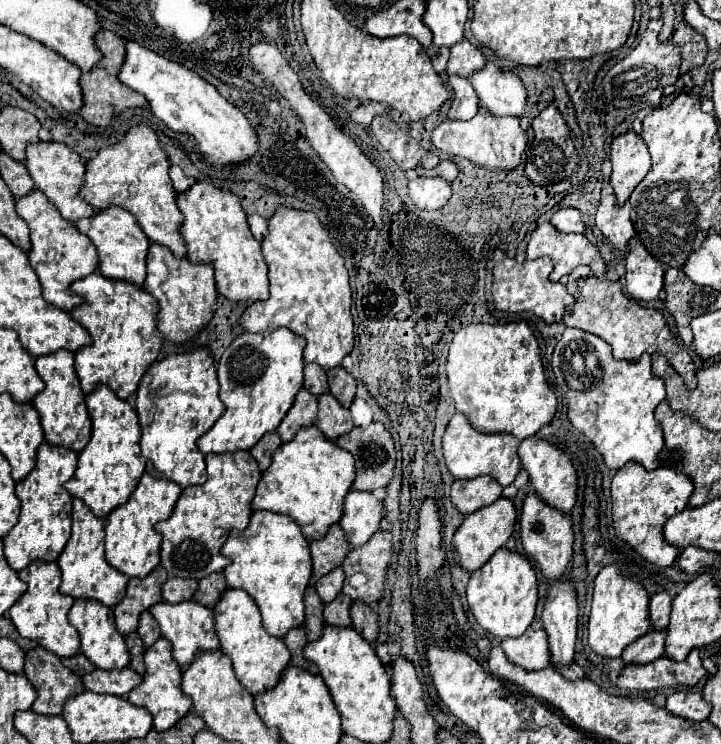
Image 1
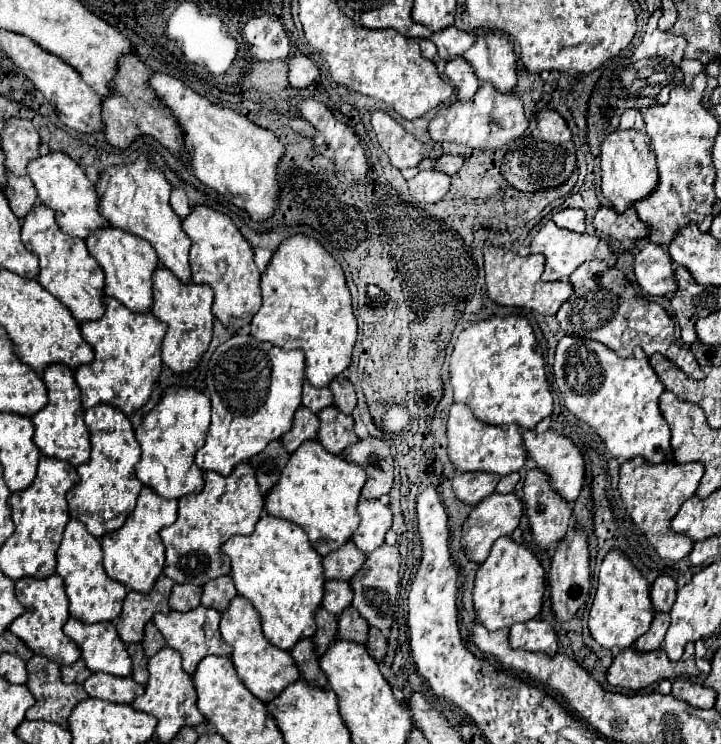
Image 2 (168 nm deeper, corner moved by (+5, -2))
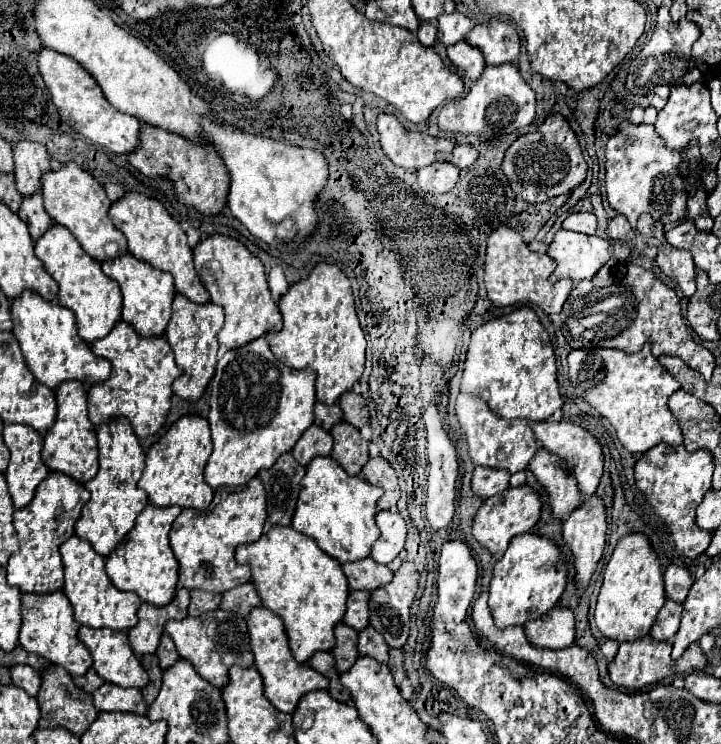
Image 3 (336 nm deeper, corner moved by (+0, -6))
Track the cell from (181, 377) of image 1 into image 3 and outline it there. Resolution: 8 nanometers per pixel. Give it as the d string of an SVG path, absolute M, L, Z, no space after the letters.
M198 415L180 417L158 443L154 443L146 455L146 469L138 485L148 493L148 505L154 507L192 507L206 511L212 501L212 489L204 481L204 467L212 453L212 437L208 421Z

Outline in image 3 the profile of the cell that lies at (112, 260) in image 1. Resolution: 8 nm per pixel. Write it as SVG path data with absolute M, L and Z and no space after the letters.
M130 253L104 261L102 271L110 279L114 279L122 289L122 297L124 297L122 321L132 325L134 331L142 337L162 337L164 331L166 331L166 325L172 317L172 301L174 301L174 295L176 295L172 275L150 267L144 261L134 259Z

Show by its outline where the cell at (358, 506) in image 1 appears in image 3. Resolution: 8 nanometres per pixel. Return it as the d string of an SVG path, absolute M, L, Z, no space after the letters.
M390 509L390 511L378 511L376 525L380 527L382 537L372 549L372 559L382 565L388 565L404 549L406 523L396 509Z

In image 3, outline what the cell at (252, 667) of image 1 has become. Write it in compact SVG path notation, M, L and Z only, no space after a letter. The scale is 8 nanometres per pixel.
M256 607L248 615L248 627L250 627L250 643L252 651L256 657L256 669L262 673L264 679L264 693L272 701L272 705L282 711L282 713L294 713L298 707L298 701L316 689L328 689L328 679L314 671L310 665L294 661L290 647L288 647L288 637L284 631L284 623L278 615L274 615L266 607Z

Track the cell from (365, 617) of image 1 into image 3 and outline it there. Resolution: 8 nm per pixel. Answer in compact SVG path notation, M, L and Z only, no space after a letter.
M390 649L390 661L388 661L390 671L394 673L396 683L400 685L406 679L406 671L404 671L404 657L402 657L402 649Z

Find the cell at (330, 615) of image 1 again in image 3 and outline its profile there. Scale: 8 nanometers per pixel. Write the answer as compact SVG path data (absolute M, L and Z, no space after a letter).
M366 627L364 631L358 633L358 651L360 655L368 655L380 663L388 663L390 647L374 627Z

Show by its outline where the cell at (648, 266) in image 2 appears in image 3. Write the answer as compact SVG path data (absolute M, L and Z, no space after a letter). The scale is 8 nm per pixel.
M662 243L658 247L656 257L658 267L682 289L684 297L692 297L696 291L696 269L690 253L684 249L674 249L670 243Z

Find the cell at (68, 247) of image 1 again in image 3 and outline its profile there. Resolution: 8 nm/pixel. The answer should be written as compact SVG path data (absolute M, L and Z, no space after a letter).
M52 225L48 233L44 233L38 243L34 245L36 257L44 263L44 269L48 275L58 283L58 303L76 315L78 323L78 335L86 343L94 343L102 337L106 337L112 327L120 321L122 313L122 293L118 289L118 283L106 277L100 269L100 263L92 257L86 257L80 243L72 237L72 233L62 225Z

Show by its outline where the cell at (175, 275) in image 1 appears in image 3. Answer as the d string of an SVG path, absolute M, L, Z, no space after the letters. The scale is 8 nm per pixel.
M180 293L174 297L172 319L170 319L168 329L166 329L166 339L174 351L176 365L182 369L182 375L172 383L174 395L178 395L180 399L198 401L204 395L206 385L214 377L216 363L218 363L218 339L216 339L216 335L222 329L222 323L224 323L224 309L220 305L214 305L214 303L196 305Z

